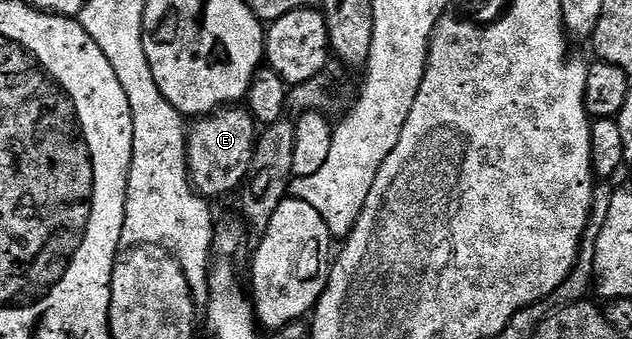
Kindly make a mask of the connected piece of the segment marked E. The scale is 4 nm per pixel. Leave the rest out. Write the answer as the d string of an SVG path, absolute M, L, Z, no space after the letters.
M227 106L217 112L210 113L193 121L188 132L186 142L186 165L190 171L190 182L195 192L200 196L213 198L213 196L226 196L229 192L237 193L246 183L250 175L254 146L256 143L256 121L245 107Z

